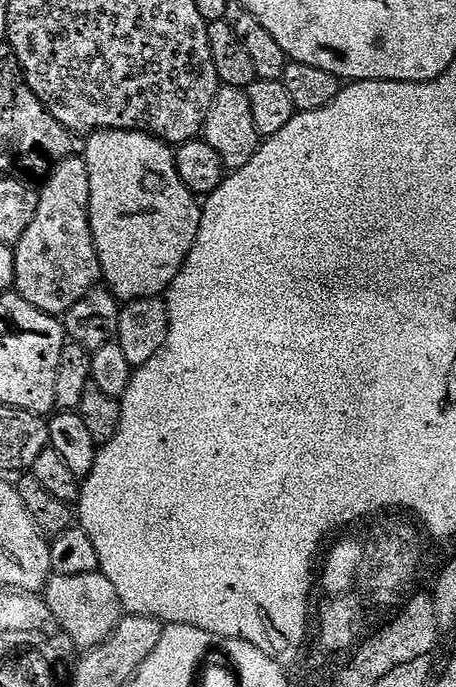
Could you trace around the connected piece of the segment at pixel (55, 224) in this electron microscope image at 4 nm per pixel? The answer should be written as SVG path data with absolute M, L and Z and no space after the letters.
M73 154L53 168L51 176L43 181L44 189L39 189L40 201L34 220L19 241L14 245L16 254L15 291L30 306L42 310L47 316L63 317L81 299L97 287L101 279L100 259L96 253L96 243L92 237L92 223L88 221L90 206L90 174L88 164L79 155Z

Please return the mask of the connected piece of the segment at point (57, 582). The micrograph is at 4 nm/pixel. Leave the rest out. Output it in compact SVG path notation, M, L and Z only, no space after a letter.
M100 571L73 576L53 575L42 592L42 599L48 603L52 617L80 650L99 648L111 637L122 619L118 590Z

